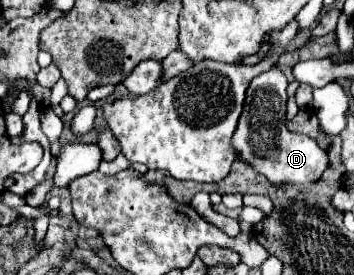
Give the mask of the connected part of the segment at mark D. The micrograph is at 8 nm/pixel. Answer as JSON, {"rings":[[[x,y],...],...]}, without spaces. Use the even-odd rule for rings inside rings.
{"rings":[[[273,66],[271,70],[253,78],[251,86],[247,88],[243,114],[231,138],[237,160],[247,162],[257,174],[265,176],[273,186],[287,184],[287,182],[297,182],[297,184],[315,182],[321,178],[323,170],[329,166],[327,152],[319,148],[315,140],[303,134],[295,134],[287,128],[285,88],[287,88],[287,78],[279,66]],[[269,144],[275,148],[269,148]]]}

